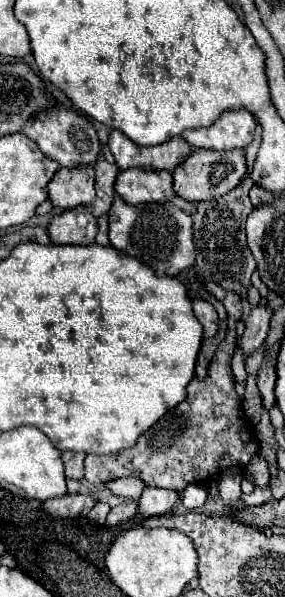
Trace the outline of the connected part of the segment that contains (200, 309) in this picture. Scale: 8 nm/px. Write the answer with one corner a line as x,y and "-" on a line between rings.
195,298
193,300
193,308
195,308
195,316
199,318
199,322
205,328
205,338
215,336
217,330
219,330
219,316
217,316
213,304
203,300
203,298

